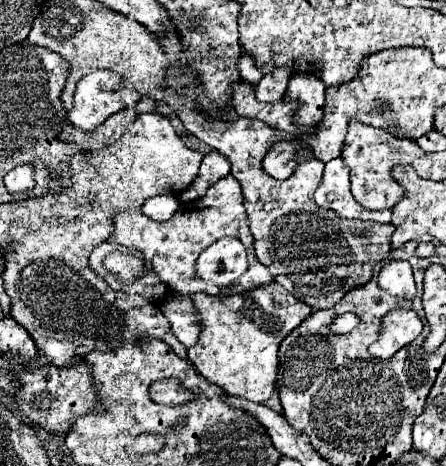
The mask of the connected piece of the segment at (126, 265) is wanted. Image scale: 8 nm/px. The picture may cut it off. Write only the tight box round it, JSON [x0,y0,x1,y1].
[104,252,142,284]

